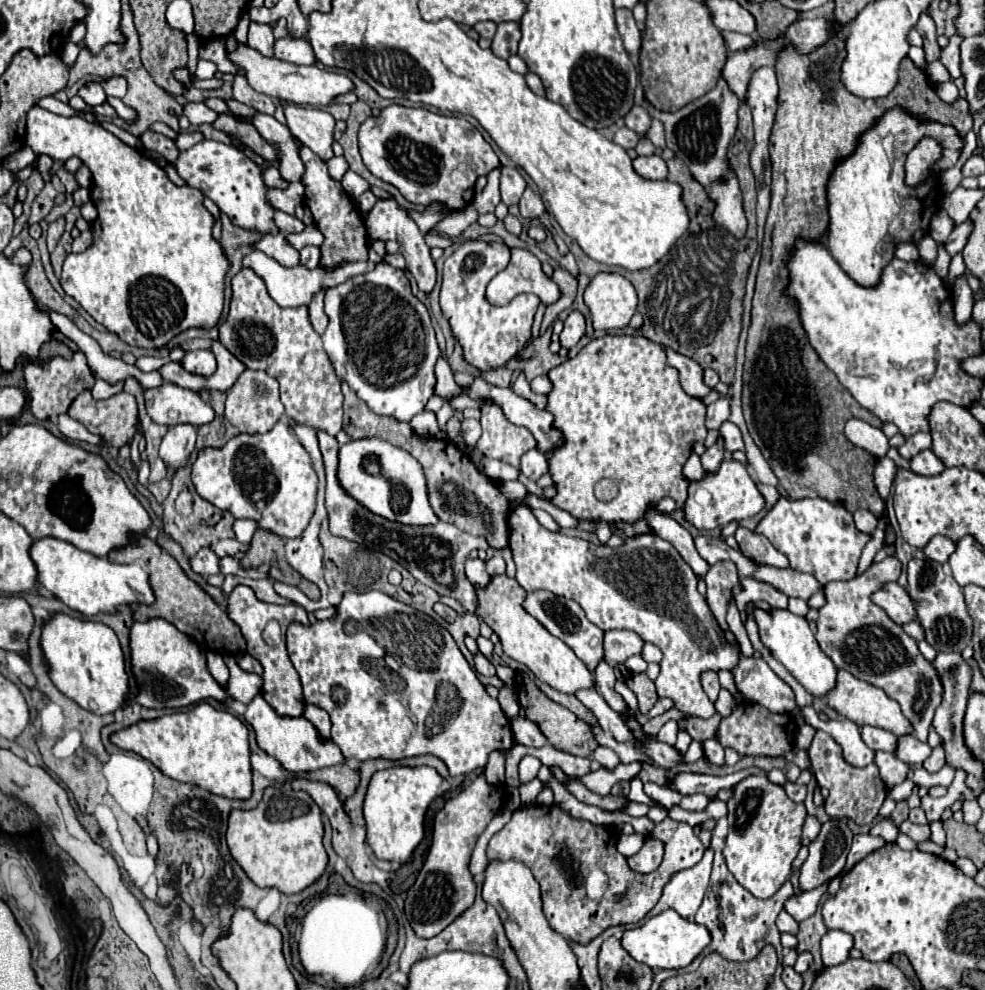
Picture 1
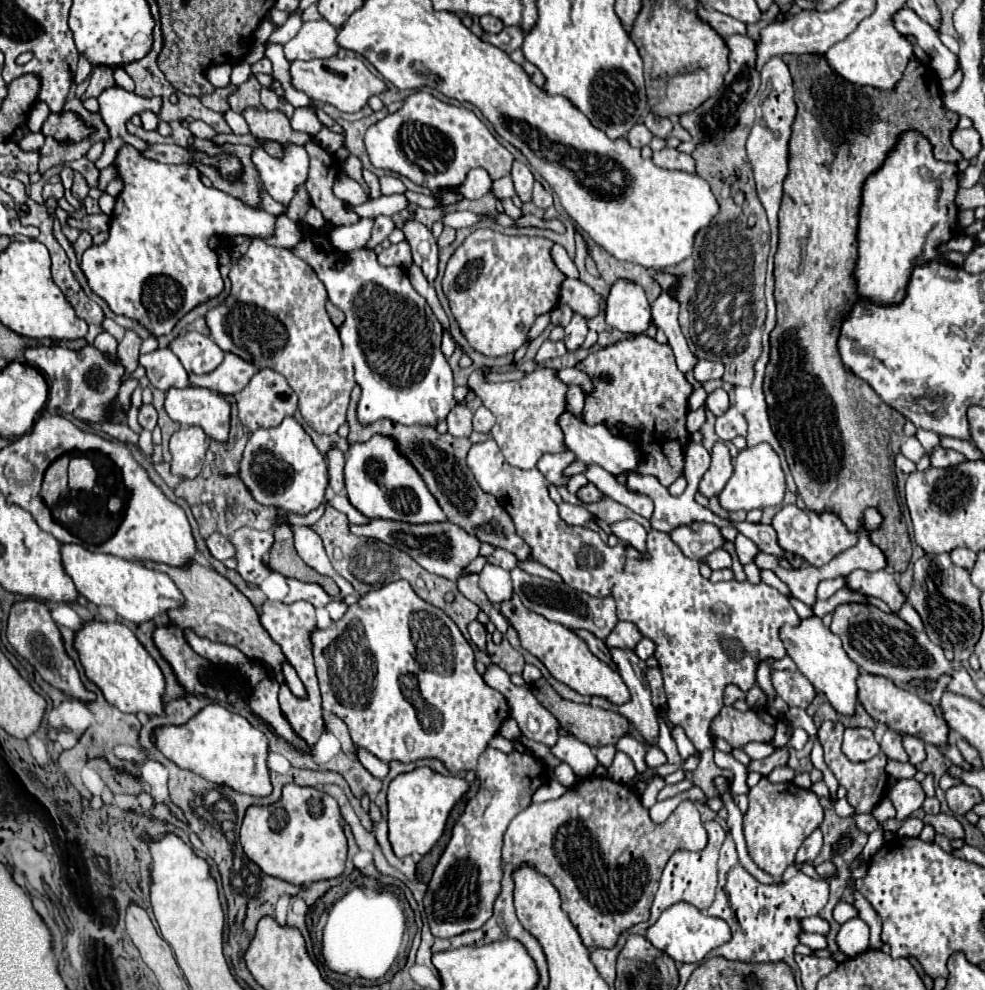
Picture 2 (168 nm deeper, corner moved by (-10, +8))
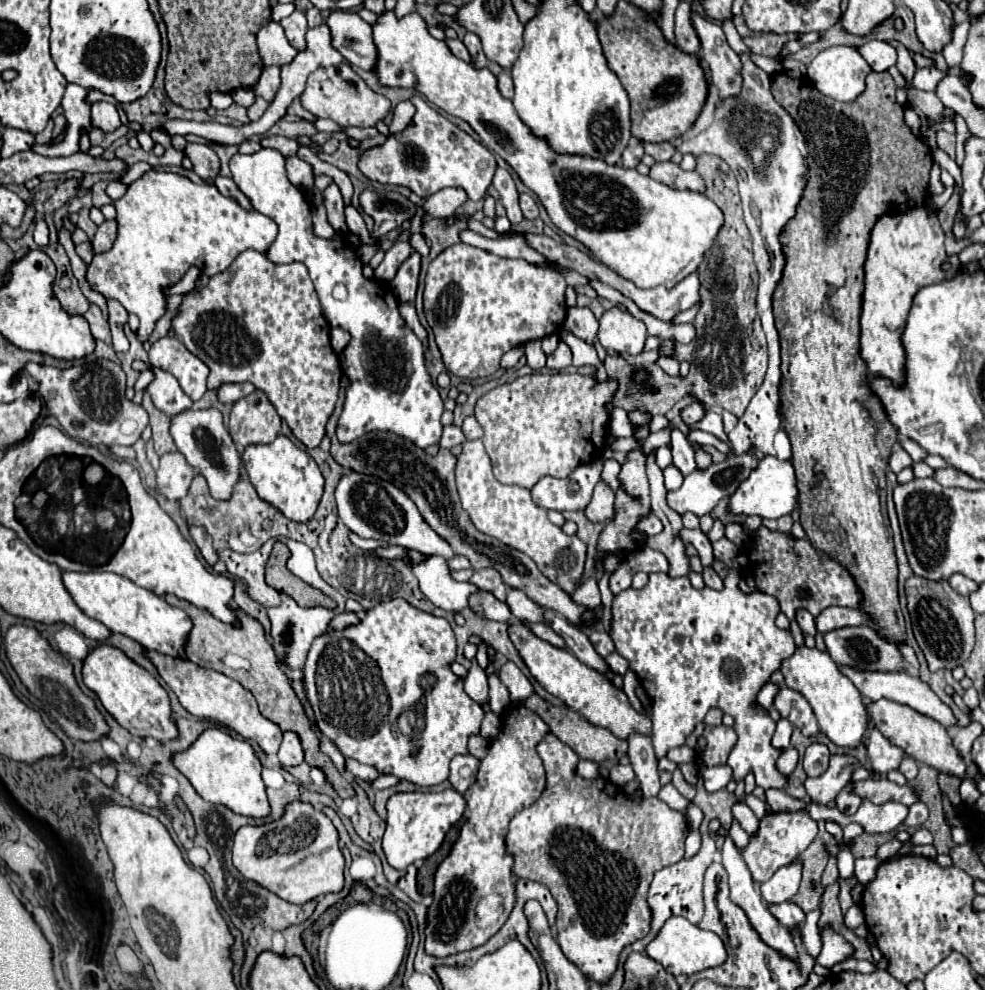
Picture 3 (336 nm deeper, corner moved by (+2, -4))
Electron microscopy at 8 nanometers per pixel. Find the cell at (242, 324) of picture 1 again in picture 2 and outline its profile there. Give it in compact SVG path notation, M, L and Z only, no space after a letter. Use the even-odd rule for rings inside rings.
M254 239L240 261L232 265L230 281L230 297L206 315L216 345L260 369L282 373L300 399L298 409L304 421L318 433L336 433L346 423L350 391L356 381L354 369L344 363L338 329L324 309L326 289L314 269L292 251Z

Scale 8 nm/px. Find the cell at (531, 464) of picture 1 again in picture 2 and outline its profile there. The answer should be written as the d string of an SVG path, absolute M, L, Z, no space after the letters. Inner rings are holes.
M562 451L562 453L546 453L546 455L542 455L540 457L540 461L538 461L538 469L544 473L544 477L552 483L552 485L566 485L568 483L568 479L562 475L562 471L564 471L564 467L566 465L570 465L572 461L574 461L576 457L574 457L574 453L570 453L570 451Z

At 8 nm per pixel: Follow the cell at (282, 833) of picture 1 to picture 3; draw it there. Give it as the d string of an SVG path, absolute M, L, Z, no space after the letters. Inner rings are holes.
M302 801L290 803L284 817L274 823L242 827L234 837L232 861L246 879L256 881L288 903L302 905L344 887L344 855L338 847L338 831L322 811Z

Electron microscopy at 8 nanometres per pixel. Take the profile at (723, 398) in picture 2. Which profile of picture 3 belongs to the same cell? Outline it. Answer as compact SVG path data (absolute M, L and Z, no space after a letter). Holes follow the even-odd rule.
M694 401L692 405L688 405L688 407L682 409L680 417L682 417L682 421L686 425L692 425L692 423L696 423L696 421L700 421L704 417L704 407L698 401Z

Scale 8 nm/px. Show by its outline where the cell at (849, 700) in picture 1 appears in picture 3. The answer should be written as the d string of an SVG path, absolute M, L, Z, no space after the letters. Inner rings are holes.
M880 699L876 703L870 703L868 705L868 715L874 721L874 725L882 731L882 735L886 739L890 739L894 745L902 747L912 759L916 759L920 763L926 763L926 765L930 765L938 771L956 775L960 779L966 777L968 763L960 755L960 751L952 745L952 737L950 737L948 729L944 725L940 725L938 721L934 721L934 719L922 715L922 713L916 713L914 709L910 709L906 705L898 705L894 701L888 701L888 699Z

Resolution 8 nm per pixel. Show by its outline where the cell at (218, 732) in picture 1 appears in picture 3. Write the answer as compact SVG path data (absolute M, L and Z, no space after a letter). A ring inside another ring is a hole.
M216 727L206 729L186 751L172 757L178 771L190 779L192 787L202 799L214 805L224 805L238 815L262 819L270 815L270 803L266 799L266 787L260 777L262 765L252 745L244 739L236 739Z

